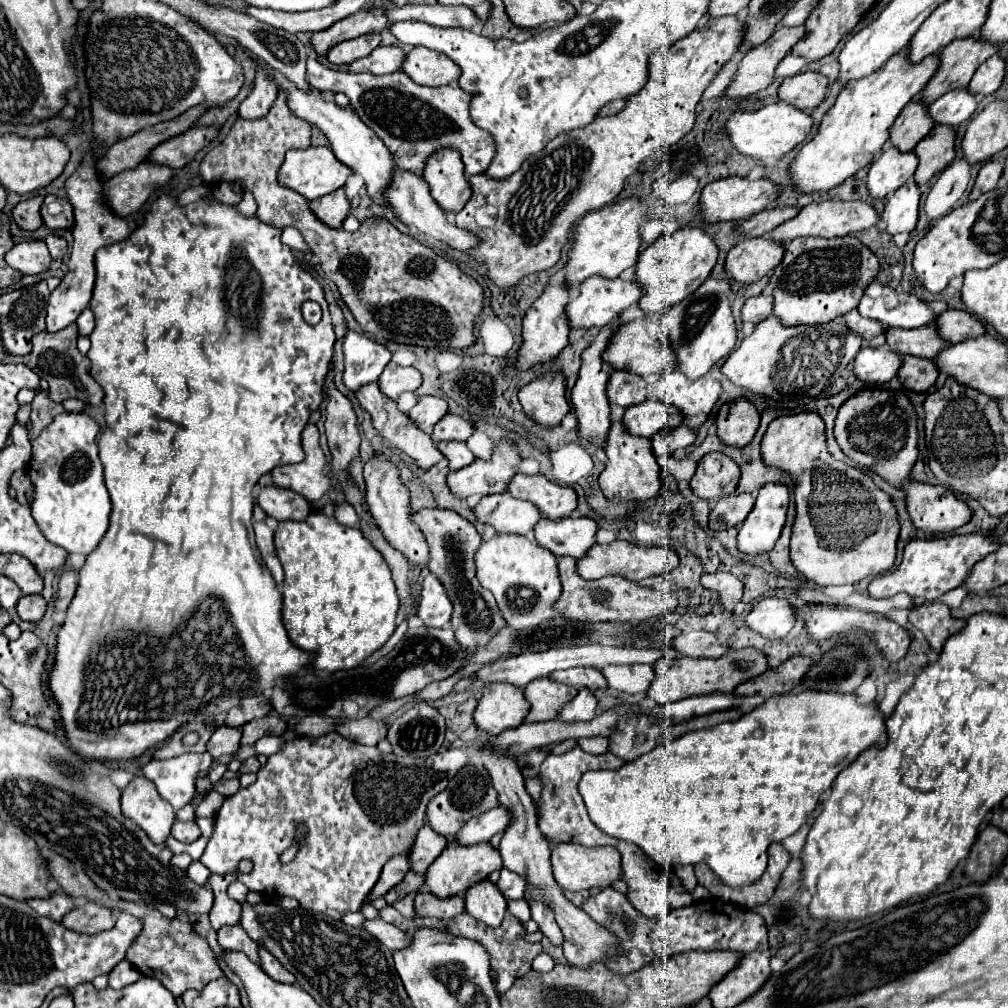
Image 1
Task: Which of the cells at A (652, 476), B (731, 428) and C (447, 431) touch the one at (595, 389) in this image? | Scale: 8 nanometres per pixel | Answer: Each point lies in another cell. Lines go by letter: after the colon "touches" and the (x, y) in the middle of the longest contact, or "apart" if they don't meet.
A: touches (608, 432)
B: apart
C: apart

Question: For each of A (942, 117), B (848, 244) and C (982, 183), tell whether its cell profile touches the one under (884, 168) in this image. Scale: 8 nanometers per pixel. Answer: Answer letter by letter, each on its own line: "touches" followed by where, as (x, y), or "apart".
A: apart
B: apart
C: apart

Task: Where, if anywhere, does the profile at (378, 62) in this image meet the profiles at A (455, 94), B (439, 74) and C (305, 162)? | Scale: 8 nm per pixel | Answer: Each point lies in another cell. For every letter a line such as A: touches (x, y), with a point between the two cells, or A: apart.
A: touches (352, 72)
B: touches (403, 60)
C: apart

